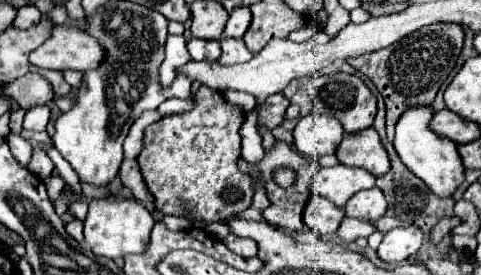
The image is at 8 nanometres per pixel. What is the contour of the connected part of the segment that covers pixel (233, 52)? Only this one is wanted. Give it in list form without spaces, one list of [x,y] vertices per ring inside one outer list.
[[[222,38],[222,56],[220,56],[220,64],[222,66],[230,66],[230,64],[238,64],[238,62],[248,62],[252,58],[250,50],[246,48],[244,40],[236,40],[236,38]]]

